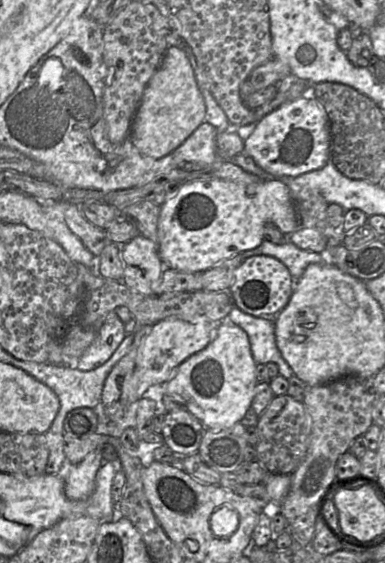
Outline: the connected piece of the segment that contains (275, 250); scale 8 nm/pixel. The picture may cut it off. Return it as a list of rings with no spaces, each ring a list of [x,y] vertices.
[[[266,239],[258,247],[254,248],[253,251],[244,251],[241,254],[243,254],[243,261],[255,255],[266,255],[277,258],[289,269],[294,280],[294,289],[296,282],[300,279],[307,266],[314,263],[325,263],[320,253],[302,250],[291,242],[275,244]]]

